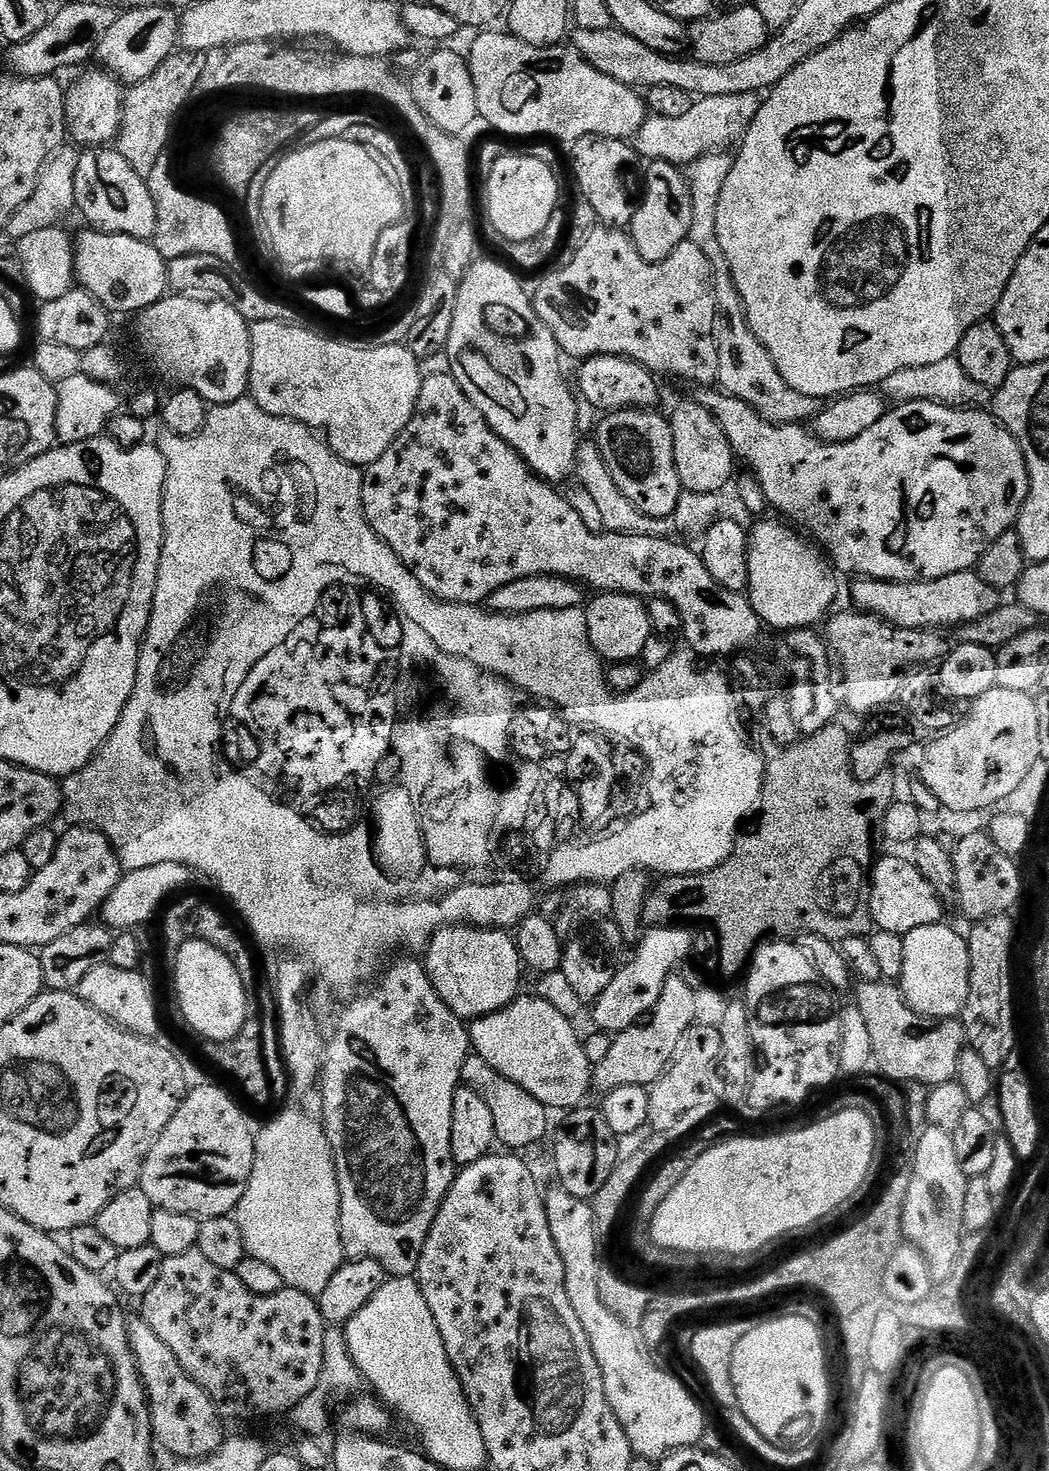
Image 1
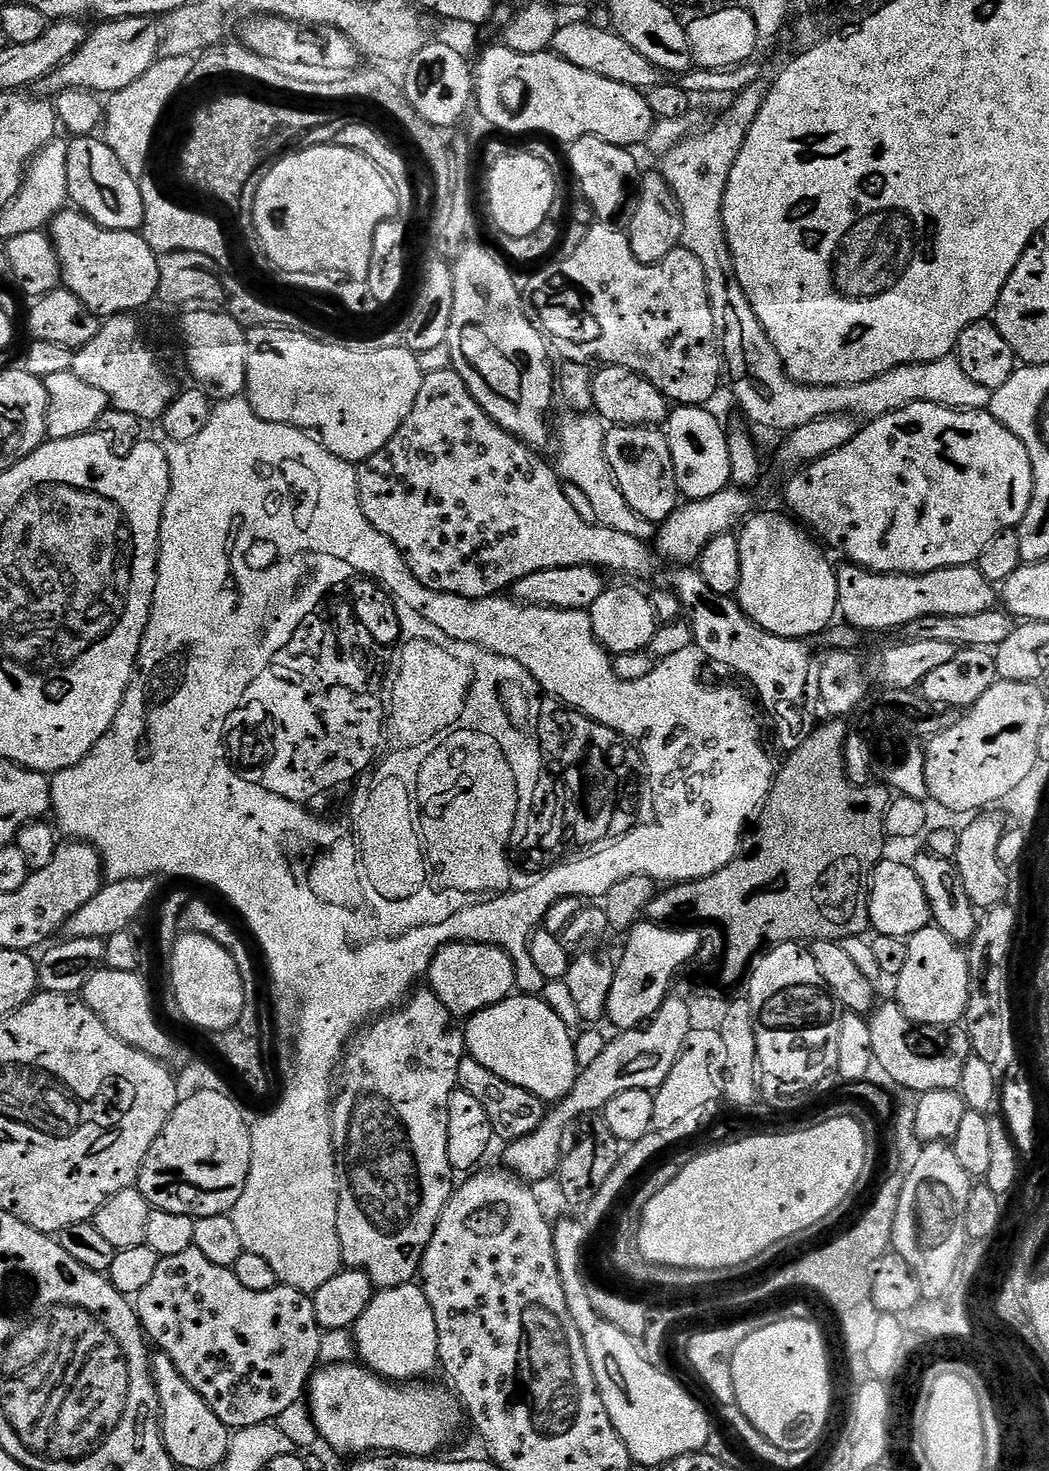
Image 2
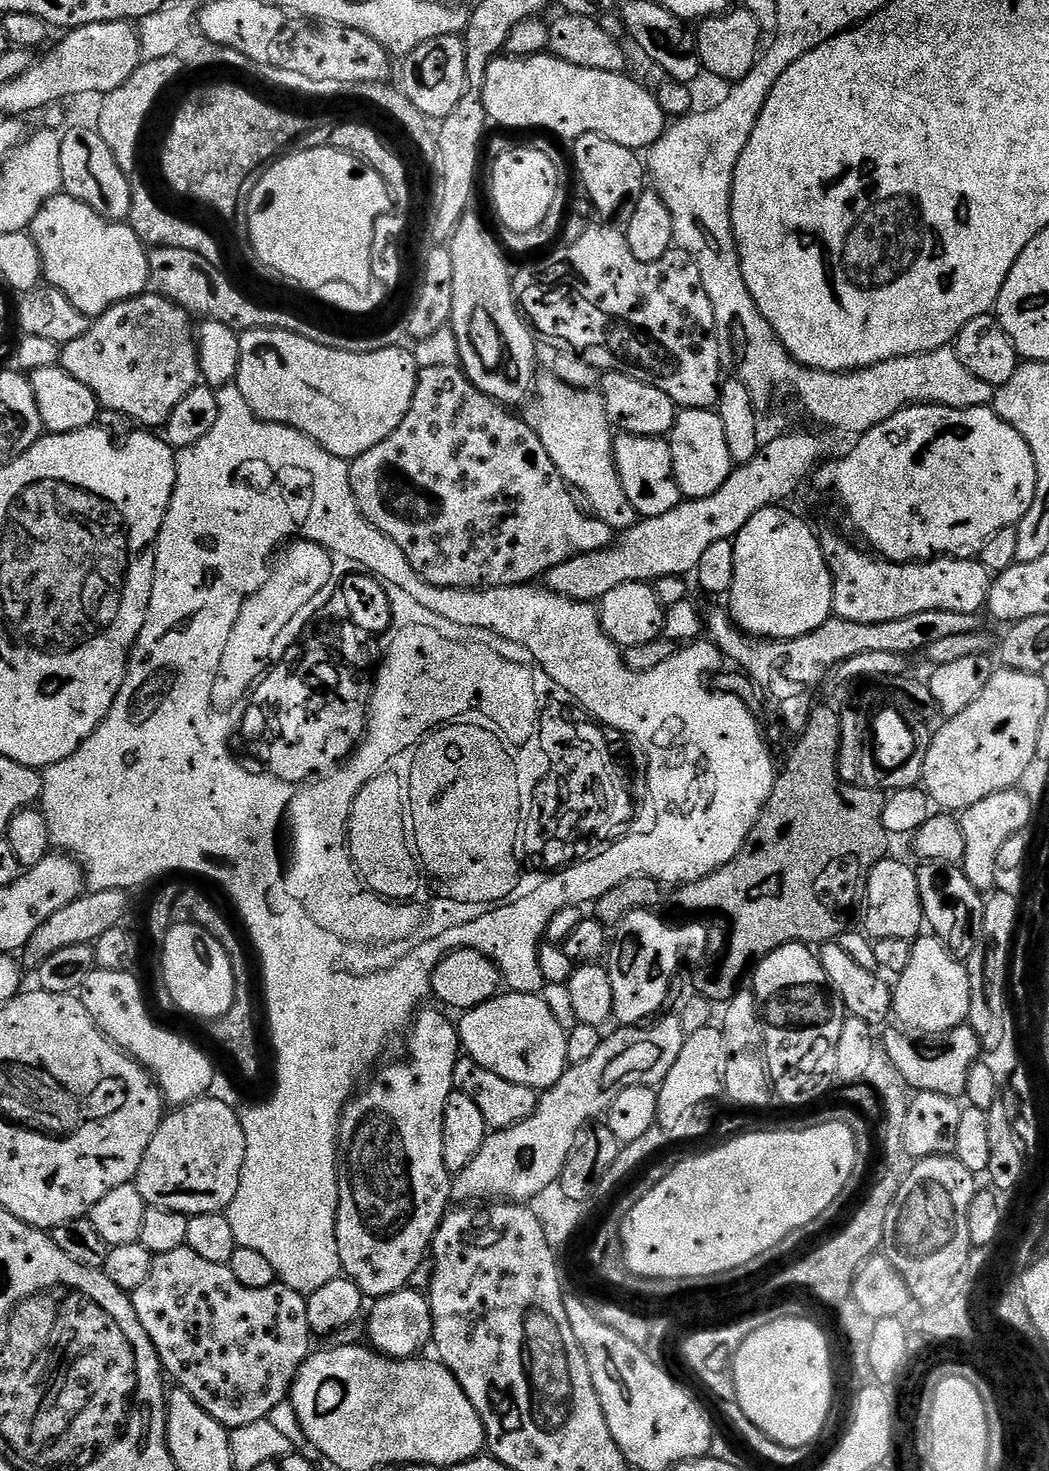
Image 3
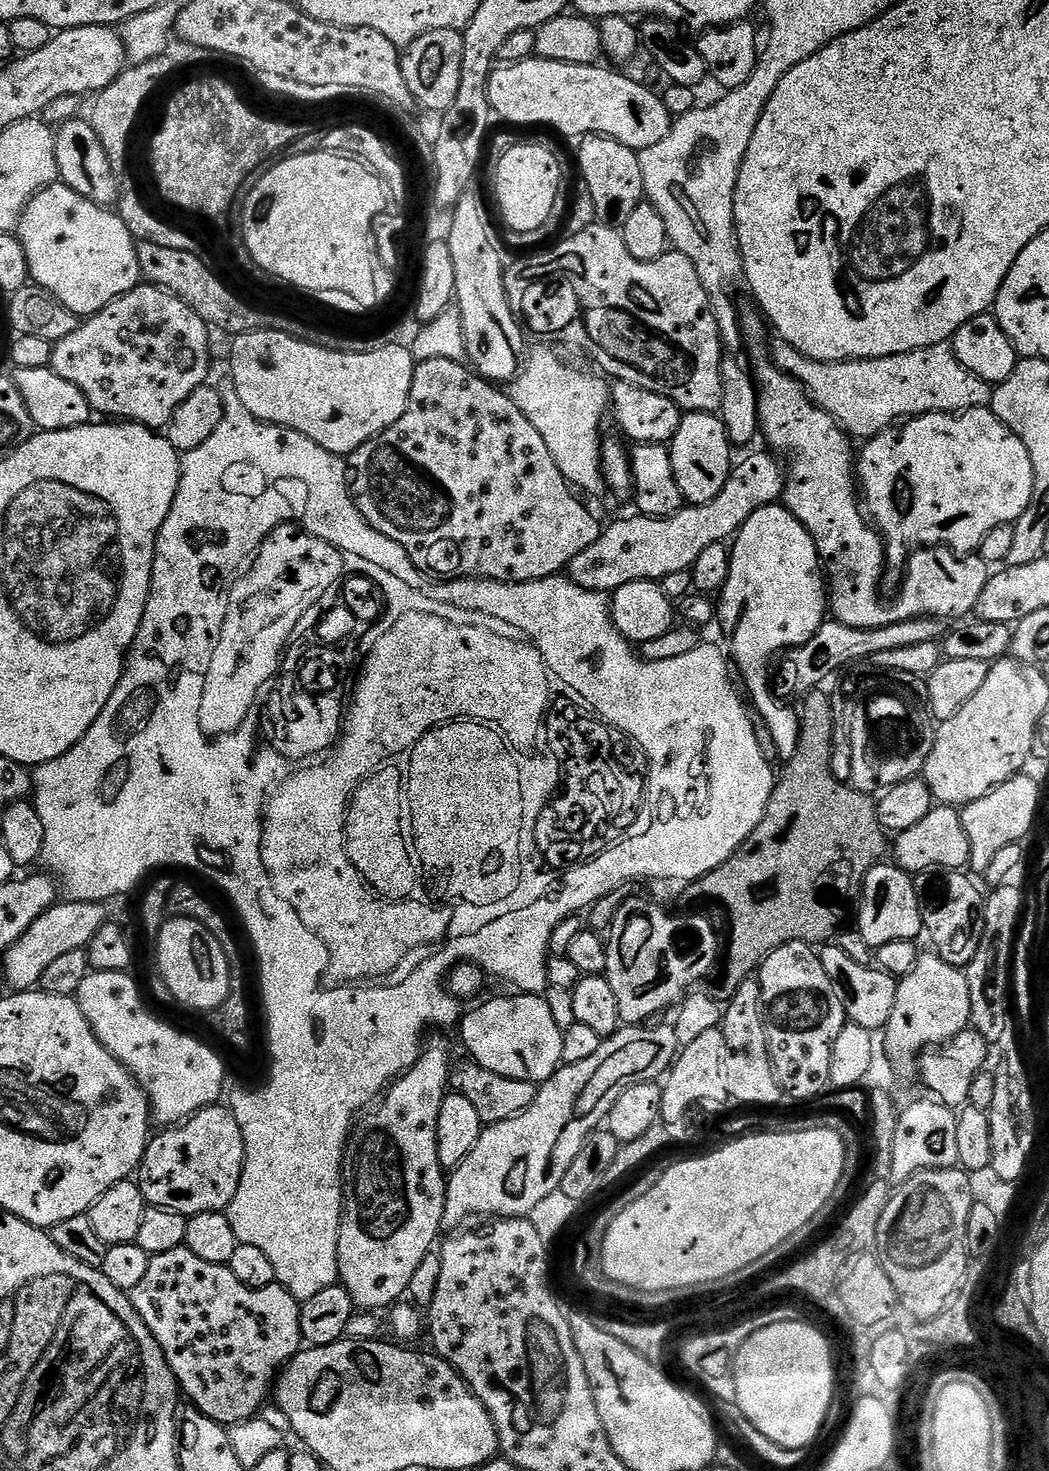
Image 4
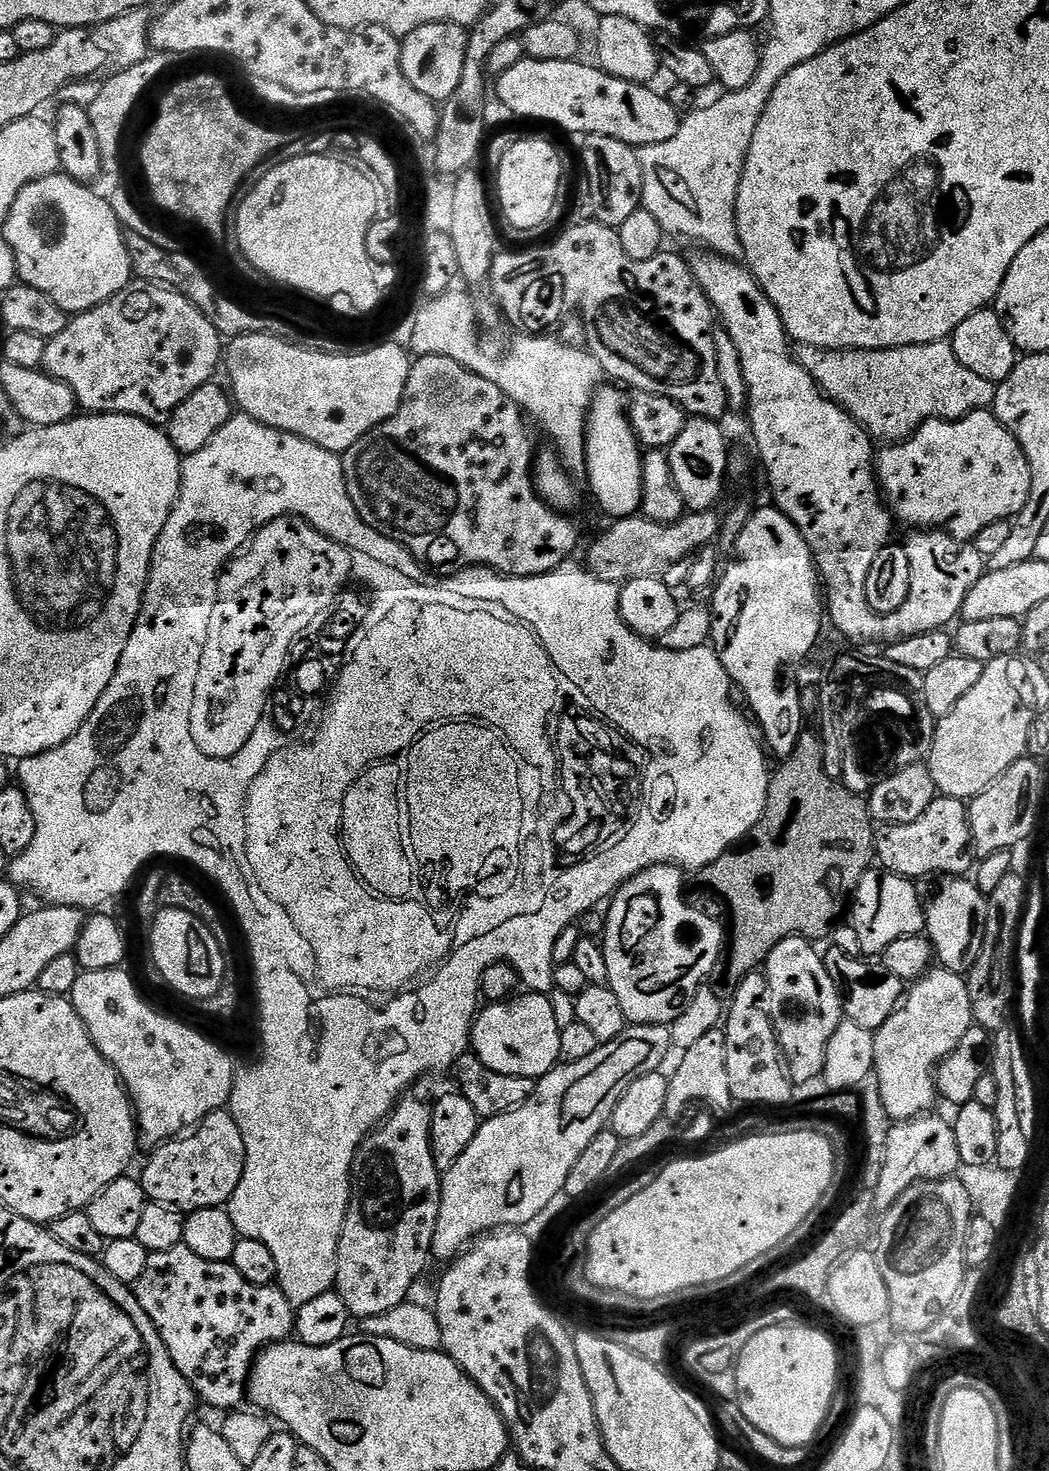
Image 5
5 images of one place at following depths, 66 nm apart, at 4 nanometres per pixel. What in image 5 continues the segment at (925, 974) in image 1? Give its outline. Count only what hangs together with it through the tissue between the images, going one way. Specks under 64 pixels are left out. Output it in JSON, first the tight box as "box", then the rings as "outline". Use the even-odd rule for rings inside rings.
{"box":[874,967,973,1122],"outline":[[[937,967],[907,989],[895,1014],[874,1033],[874,1074],[878,1078],[882,1094],[882,1106],[886,1106],[886,1114],[893,1122],[912,1120],[915,1116],[931,1113],[935,1109],[932,1107],[938,1104],[936,1069],[940,1061],[954,1051],[958,1042],[962,1042],[966,1030],[973,1026],[970,994],[965,977]]]}

